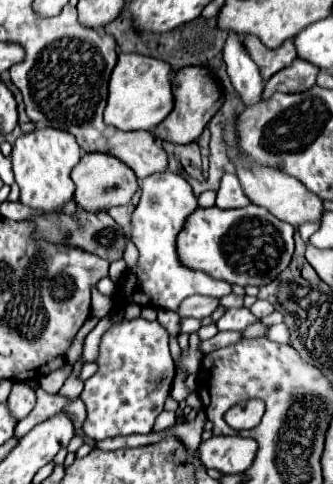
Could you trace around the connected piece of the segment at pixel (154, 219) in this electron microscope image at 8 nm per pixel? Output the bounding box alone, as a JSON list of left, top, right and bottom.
[114,171,232,311]

